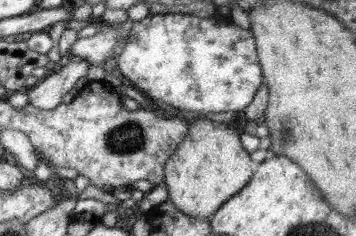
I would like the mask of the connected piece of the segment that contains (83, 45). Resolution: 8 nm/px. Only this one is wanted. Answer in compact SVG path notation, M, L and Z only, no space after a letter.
M120 25L108 26L107 31L98 32L87 39L77 39L69 48L69 57L85 59L89 64L98 64L113 55L113 48L120 41Z

